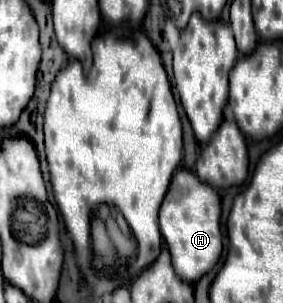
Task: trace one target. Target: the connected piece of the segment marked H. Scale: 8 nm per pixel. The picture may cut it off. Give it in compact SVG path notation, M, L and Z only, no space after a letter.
M179 169L169 185L169 191L159 209L159 227L165 239L165 245L171 253L173 269L181 281L197 283L205 273L209 273L223 253L223 235L221 235L221 199L215 189L201 183L197 175L187 169Z

